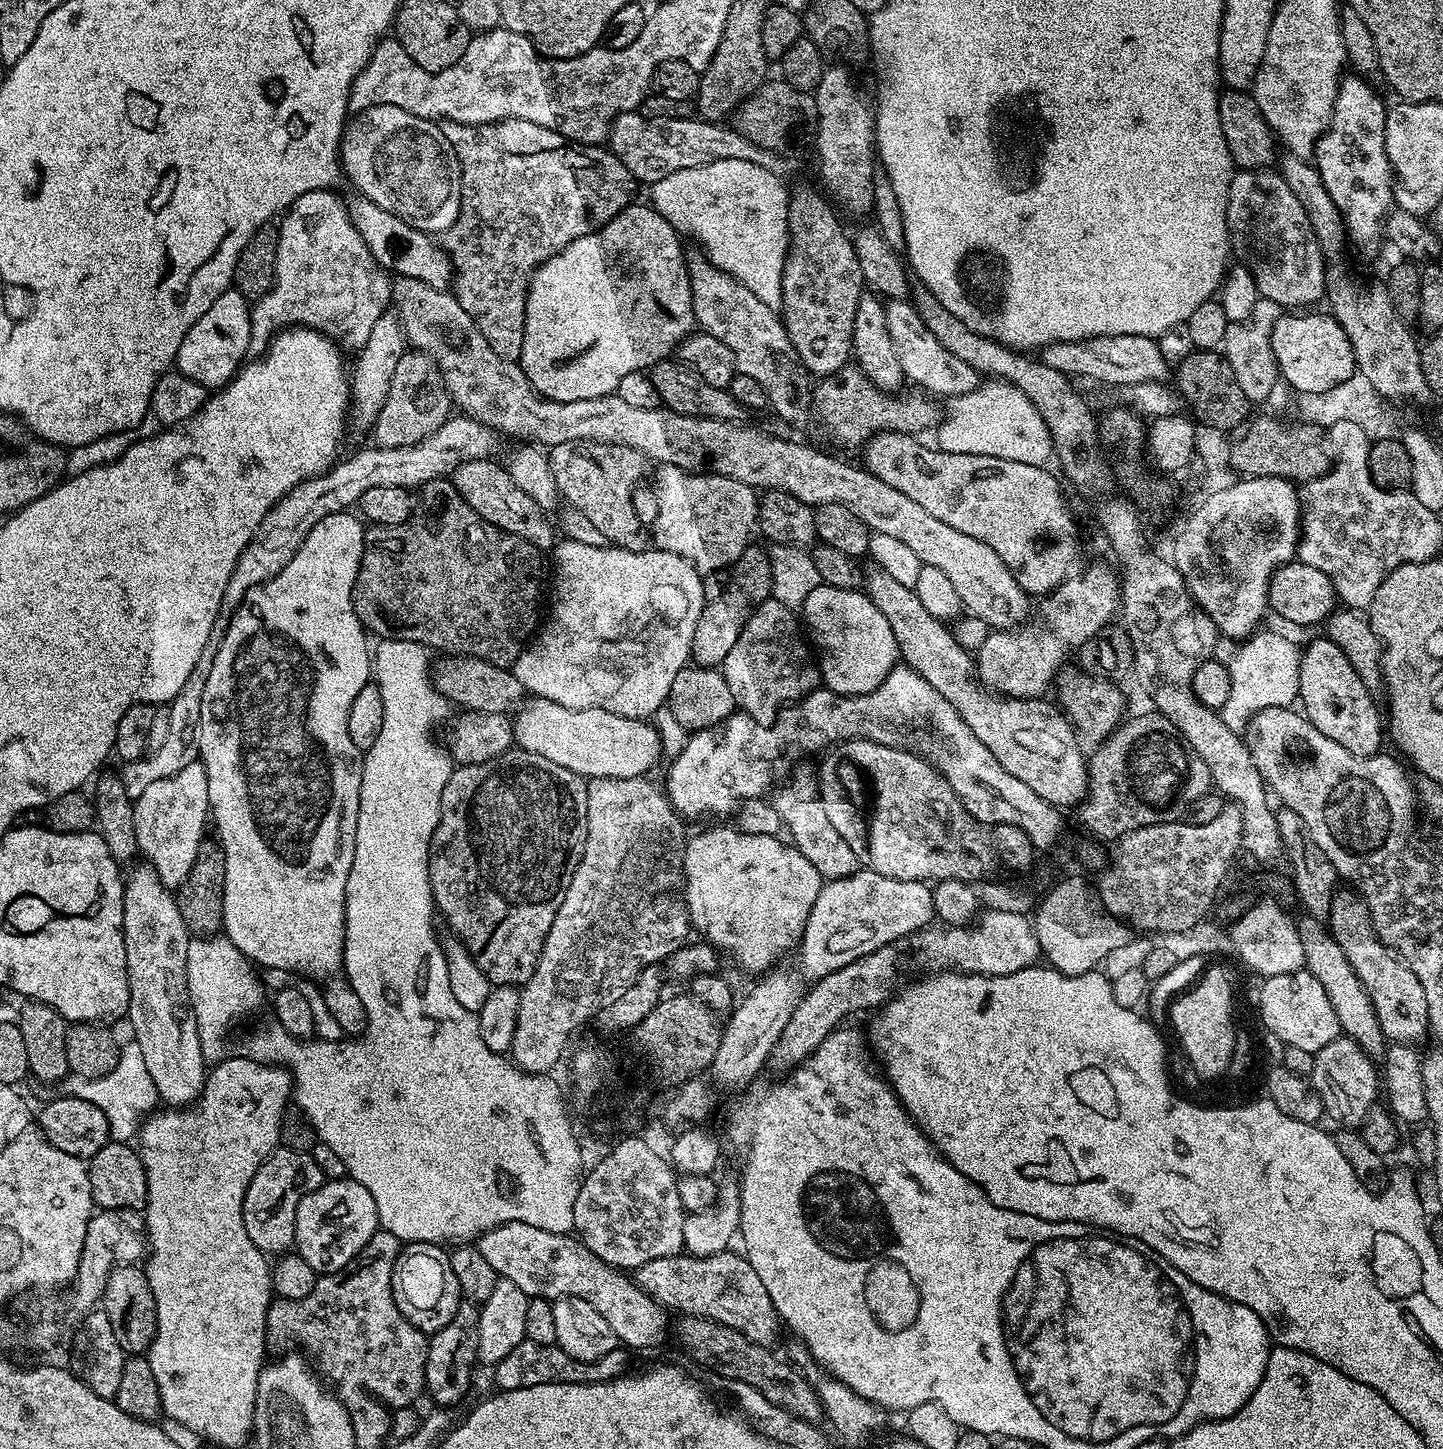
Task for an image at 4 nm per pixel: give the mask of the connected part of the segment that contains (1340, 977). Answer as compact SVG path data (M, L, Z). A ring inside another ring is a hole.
M1307 914L1300 916L1300 918L1297 917L1295 925L1302 944L1305 969L1314 974L1326 991L1330 1004L1338 1015L1341 1031L1352 1040L1359 1042L1359 1045L1369 1056L1381 1057L1386 1050L1386 1037L1361 980L1354 974L1353 967L1346 961L1342 948L1333 939L1327 925Z

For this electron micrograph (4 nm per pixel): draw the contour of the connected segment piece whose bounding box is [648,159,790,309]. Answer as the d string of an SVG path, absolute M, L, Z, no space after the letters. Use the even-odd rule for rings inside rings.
M720 159L653 181L648 200L656 212L670 221L679 221L682 216L690 219L699 230L698 236L705 245L702 246L709 253L720 255L714 263L742 282L746 290L758 294L766 306L779 309L784 302L784 261L790 243L790 192L781 180L777 173L757 163Z

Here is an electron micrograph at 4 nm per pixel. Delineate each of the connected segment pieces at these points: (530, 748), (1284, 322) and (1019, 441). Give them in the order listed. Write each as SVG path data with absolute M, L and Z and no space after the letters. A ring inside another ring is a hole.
M539 698L525 699L523 704L524 709L514 719L515 743L523 751L550 758L579 776L643 777L662 756L660 733L644 720L631 720L601 708L567 708Z
M1281 314L1272 332L1273 356L1279 375L1293 393L1321 393L1357 375L1356 355L1350 338L1335 315L1288 316Z
M984 382L973 392L951 397L947 404L948 412L946 408L934 432L940 450L954 454L989 455L1036 467L1047 465L1047 460L1053 459L1051 432L1043 414L1027 394L1015 386L1005 382ZM968 400L992 400L992 408L984 408L984 416L960 416L960 408L968 408ZM976 424L984 424L984 430L976 432Z

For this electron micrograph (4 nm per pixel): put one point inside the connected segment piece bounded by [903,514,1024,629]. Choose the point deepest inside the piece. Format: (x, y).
(986, 586)

